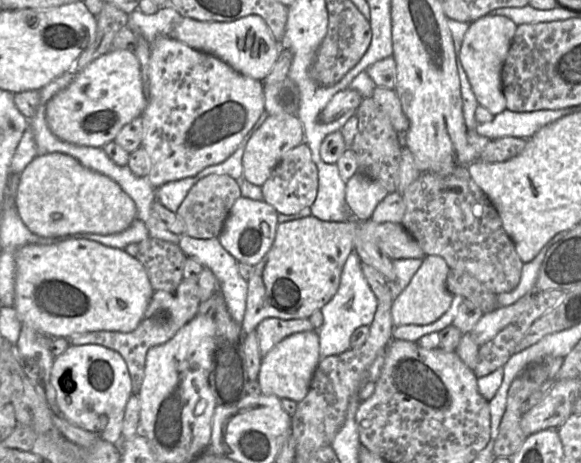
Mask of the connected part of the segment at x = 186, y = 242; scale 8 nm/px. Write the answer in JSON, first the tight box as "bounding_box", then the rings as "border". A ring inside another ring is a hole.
{"bounding_box":[178,235,248,324],"border":[[[181,235],[178,245],[187,257],[196,259],[213,272],[217,279],[217,292],[224,297],[232,318],[242,324],[248,281],[239,273],[239,262],[221,245],[218,238],[196,239]]]}

